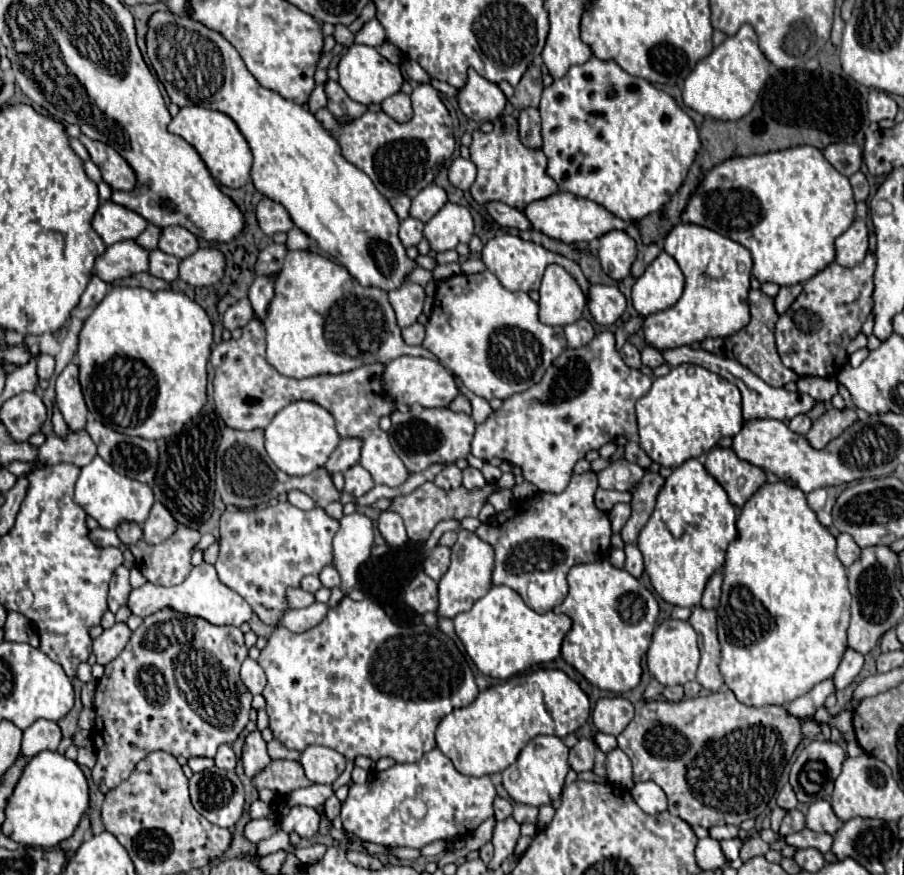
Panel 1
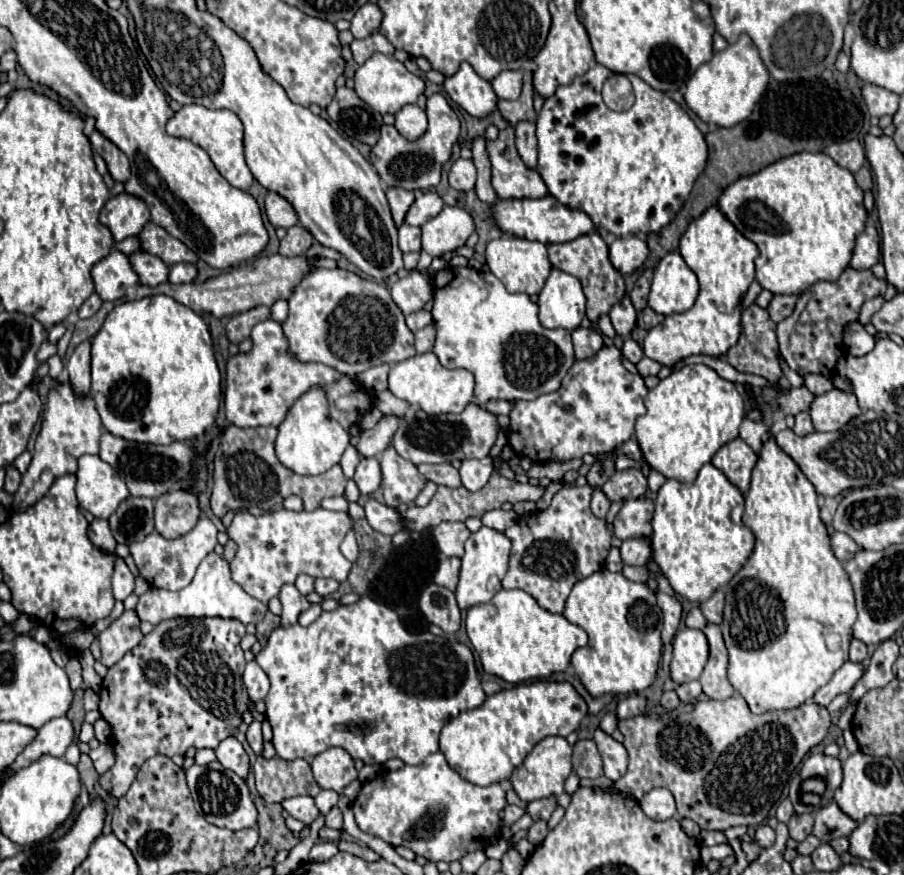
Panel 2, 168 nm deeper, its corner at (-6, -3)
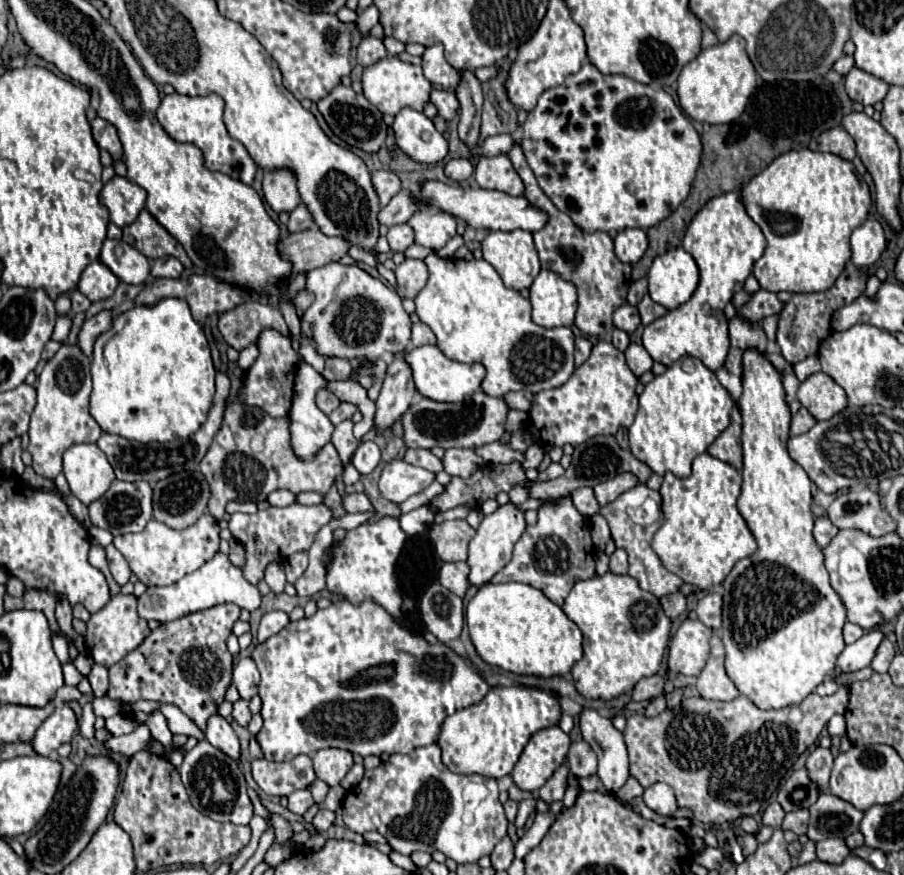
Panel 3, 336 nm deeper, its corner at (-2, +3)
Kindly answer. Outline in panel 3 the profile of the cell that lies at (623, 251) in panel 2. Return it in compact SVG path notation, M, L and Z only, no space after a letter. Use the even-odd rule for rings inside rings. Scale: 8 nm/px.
M624 229L614 237L614 253L622 263L638 263L648 247L646 233L642 229Z

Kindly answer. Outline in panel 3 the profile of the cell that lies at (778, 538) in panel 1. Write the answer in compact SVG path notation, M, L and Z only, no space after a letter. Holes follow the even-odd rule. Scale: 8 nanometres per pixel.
M748 349L744 353L744 373L742 373L742 387L744 393L740 397L740 409L742 409L742 449L744 449L744 469L742 469L742 493L738 497L738 511L742 513L744 521L748 523L758 549L754 555L746 557L744 561L736 563L736 567L730 571L730 575L724 579L724 607L722 607L722 641L726 647L726 673L732 679L732 683L738 687L738 691L748 697L756 707L760 709L780 709L786 705L796 705L800 703L804 697L808 697L834 669L836 657L842 653L844 649L844 639L842 639L842 627L846 623L846 611L844 611L844 603L840 603L840 595L836 595L836 591L832 589L830 581L828 581L828 571L824 567L824 553L818 547L818 543L814 541L812 535L812 527L814 527L814 517L812 517L812 481L808 479L806 471L788 455L786 451L786 439L788 439L788 427L790 427L790 409L786 405L786 393L782 387L782 377L780 373L764 359L764 355Z

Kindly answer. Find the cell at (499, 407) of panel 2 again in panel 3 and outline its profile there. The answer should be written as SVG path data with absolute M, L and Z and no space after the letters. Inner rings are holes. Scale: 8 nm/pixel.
M510 391L508 395L504 395L504 401L508 403L510 409L520 409L520 411L528 411L530 409L530 393L524 391Z

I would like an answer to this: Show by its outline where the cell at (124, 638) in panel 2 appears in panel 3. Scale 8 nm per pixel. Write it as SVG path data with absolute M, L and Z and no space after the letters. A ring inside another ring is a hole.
M122 593L112 597L104 609L94 613L86 625L88 625L88 633L84 637L86 651L94 659L94 663L104 665L104 667L118 663L126 653L136 649L144 641L144 637L150 633L146 621L142 617L138 617L136 597L134 595L122 595Z

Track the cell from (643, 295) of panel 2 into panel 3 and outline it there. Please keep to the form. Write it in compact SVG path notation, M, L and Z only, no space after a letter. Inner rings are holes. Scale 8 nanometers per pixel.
M642 277L642 279L638 279L638 281L632 281L632 285L630 285L630 289L628 289L628 303L630 305L638 305L640 303L640 299L644 297L648 293L648 279L646 277Z

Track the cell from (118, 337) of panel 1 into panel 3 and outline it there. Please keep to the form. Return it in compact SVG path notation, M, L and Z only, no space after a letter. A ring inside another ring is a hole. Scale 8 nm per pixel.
M166 297L156 305L134 305L116 315L112 327L96 339L90 413L102 431L140 443L188 437L208 417L214 377L208 339L184 299Z

